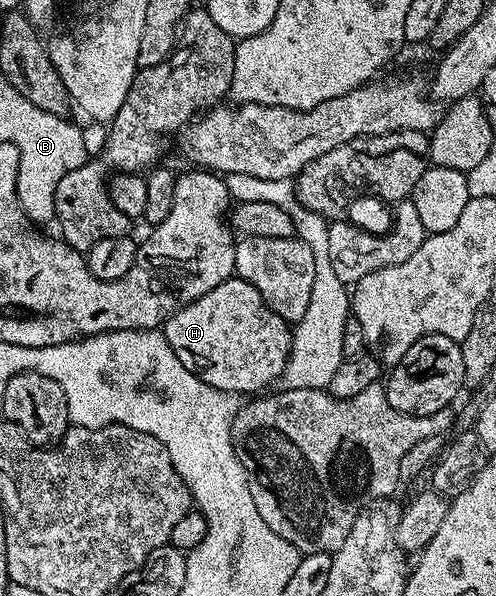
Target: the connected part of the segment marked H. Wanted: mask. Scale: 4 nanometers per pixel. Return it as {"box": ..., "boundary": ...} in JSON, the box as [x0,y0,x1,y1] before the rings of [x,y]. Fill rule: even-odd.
{"box":[163,278,293,394],"boundary":[[[236,278],[224,280],[215,286],[215,290],[207,290],[203,298],[195,298],[195,302],[183,305],[165,321],[163,331],[171,350],[175,350],[175,358],[179,358],[189,372],[194,372],[200,380],[219,390],[238,394],[261,394],[276,385],[289,361],[293,341],[290,321],[279,318],[279,314],[263,302],[255,286]]]}

